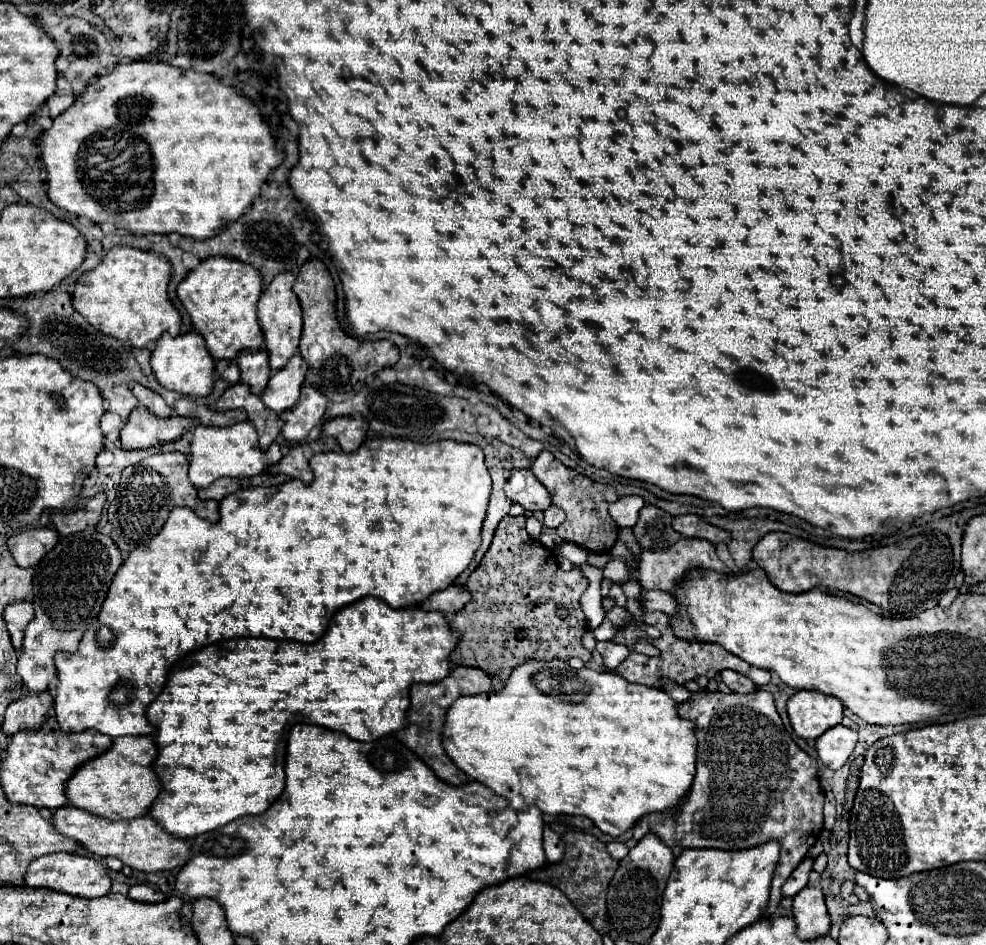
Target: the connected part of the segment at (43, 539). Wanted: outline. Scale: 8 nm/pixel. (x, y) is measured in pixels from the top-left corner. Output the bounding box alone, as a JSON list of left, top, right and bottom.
[7,526,57,568]

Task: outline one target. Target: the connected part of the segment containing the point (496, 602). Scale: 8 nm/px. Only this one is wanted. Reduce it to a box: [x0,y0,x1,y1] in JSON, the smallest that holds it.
[449,516,591,690]

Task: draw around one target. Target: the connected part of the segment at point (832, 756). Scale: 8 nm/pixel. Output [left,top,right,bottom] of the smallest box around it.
[815,724,857,770]

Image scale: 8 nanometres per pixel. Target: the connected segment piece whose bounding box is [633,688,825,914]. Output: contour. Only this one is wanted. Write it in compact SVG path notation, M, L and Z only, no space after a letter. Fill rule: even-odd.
M757 688L755 692L749 692L749 694L723 694L723 692L693 692L689 700L677 704L677 712L681 718L687 718L687 720L693 720L697 726L695 726L695 738L699 742L699 748L697 748L697 774L695 774L695 780L687 792L685 798L679 800L679 804L675 806L675 810L671 812L657 812L657 814L647 814L643 816L635 826L633 826L633 838L635 840L641 840L649 830L657 832L659 838L669 844L669 846L683 846L683 848L723 848L723 850L737 850L737 848L749 848L749 846L757 846L757 844L763 844L767 840L779 840L781 842L781 860L779 860L779 868L775 870L775 876L773 876L773 886L771 886L771 898L769 898L769 906L767 906L767 912L765 914L773 914L775 908L779 906L781 902L781 886L785 884L785 880L789 878L789 874L797 868L797 864L807 856L809 848L817 842L821 830L824 829L823 807L825 794L819 786L819 766L817 766L817 760L813 760L811 756L807 756L795 742L793 738L789 736L789 732L783 728L783 722L775 710L775 702L773 702L773 696L761 688ZM709 720L711 720L711 752L709 752Z

